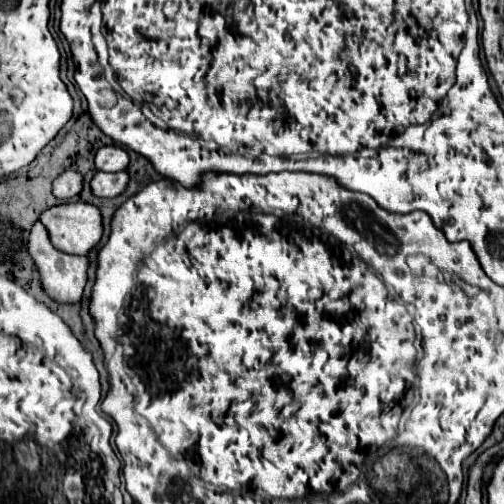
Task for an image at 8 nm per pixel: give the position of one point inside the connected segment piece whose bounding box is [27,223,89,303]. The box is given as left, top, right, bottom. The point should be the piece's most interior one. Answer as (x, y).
(62, 277)

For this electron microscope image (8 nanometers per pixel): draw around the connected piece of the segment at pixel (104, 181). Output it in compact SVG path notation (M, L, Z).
M125 171L119 173L95 173L91 179L91 193L95 197L117 197L127 187L129 175Z

